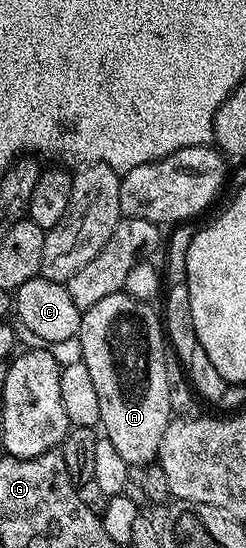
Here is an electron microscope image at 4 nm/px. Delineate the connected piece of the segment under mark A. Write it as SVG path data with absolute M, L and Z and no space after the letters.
M121 291L114 295L107 295L94 306L83 310L80 315L80 332L78 338L81 341L81 361L86 363L86 368L90 370L94 388L98 391L98 407L100 408L100 425L102 426L103 436L110 439L110 443L114 443L114 448L118 450L118 455L122 455L122 459L126 459L128 466L142 465L149 466L158 458L158 447L162 443L162 435L166 435L166 427L171 423L174 416L169 396L169 384L166 381L166 364L163 359L163 351L166 346L166 334L162 324L162 317L159 312L152 310L153 306L146 301L139 301L137 297L132 297L128 292Z

